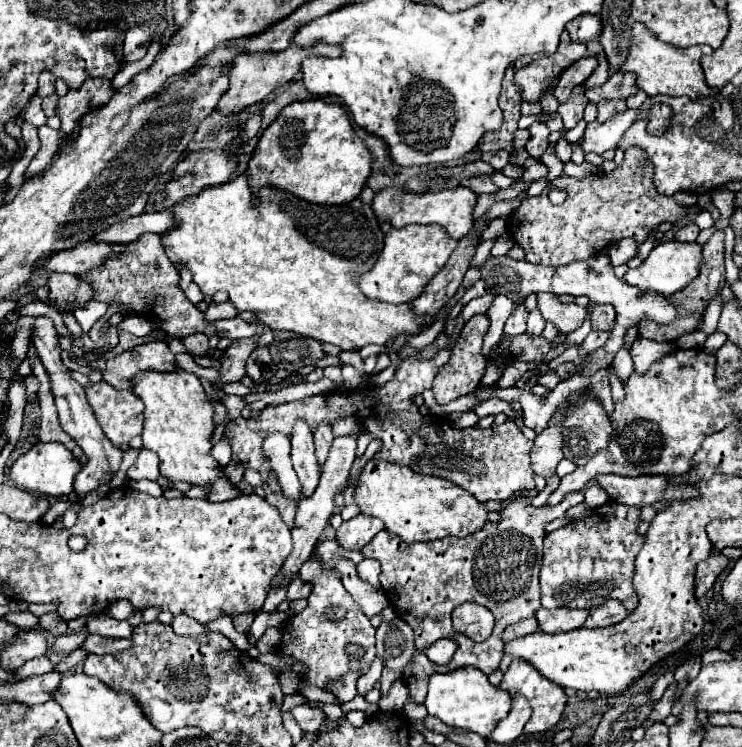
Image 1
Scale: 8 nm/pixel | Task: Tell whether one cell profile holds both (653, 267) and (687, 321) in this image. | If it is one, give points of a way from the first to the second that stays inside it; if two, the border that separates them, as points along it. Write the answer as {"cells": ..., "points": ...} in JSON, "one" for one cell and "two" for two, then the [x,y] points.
{"cells":"two","points":[[666,297],[685,289],[690,282],[693,282],[698,277],[703,258],[703,246]]}

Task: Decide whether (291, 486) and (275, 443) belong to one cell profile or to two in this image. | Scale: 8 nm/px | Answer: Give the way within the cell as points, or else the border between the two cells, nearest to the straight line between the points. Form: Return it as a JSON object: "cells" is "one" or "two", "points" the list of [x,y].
{"cells":"one","points":[[282,465]]}

